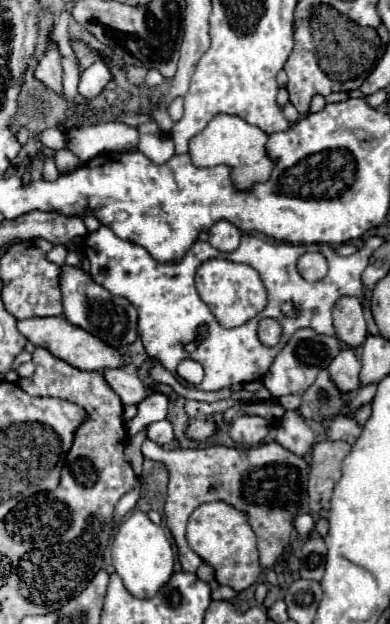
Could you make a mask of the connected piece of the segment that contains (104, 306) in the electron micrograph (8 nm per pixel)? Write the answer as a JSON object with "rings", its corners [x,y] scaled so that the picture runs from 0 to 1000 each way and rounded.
{"rings":[[[136,394],[121,407],[126,420],[156,426],[156,468],[167,510],[182,519],[244,535],[290,558],[336,551],[351,542],[351,497],[321,478],[279,471],[279,465],[269,465],[264,458],[249,458],[249,452],[238,452],[238,446],[228,446],[228,439],[213,436],[203,426],[167,423],[167,407],[172,407],[167,394]]]}

